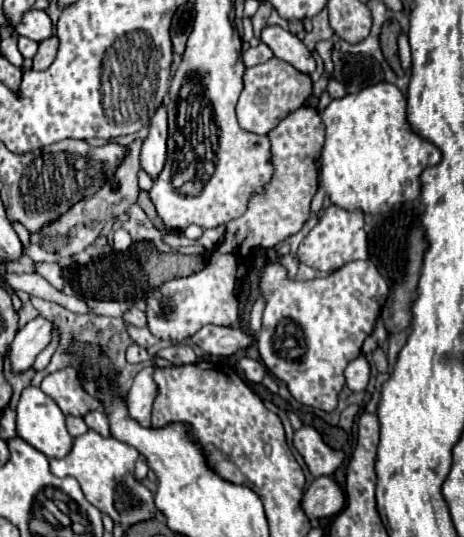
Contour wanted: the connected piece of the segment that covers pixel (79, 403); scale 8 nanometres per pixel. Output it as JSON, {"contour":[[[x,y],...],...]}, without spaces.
{"contour":[[[72,364],[48,374],[42,380],[40,388],[60,406],[66,416],[84,416],[88,410],[100,408],[100,400],[84,392],[84,386],[80,384],[80,372],[76,372]]]}

